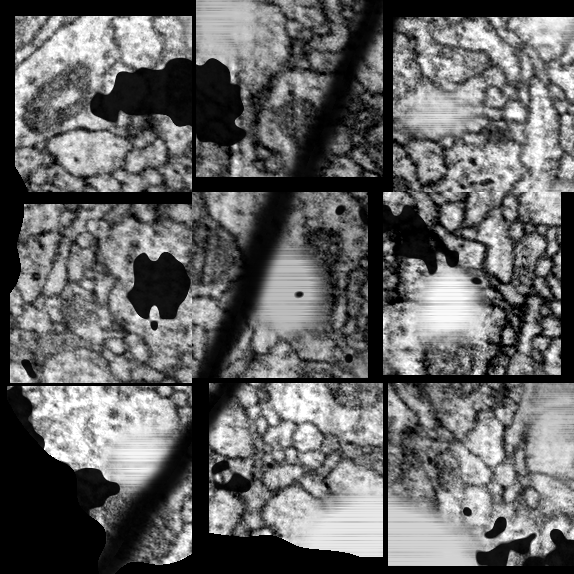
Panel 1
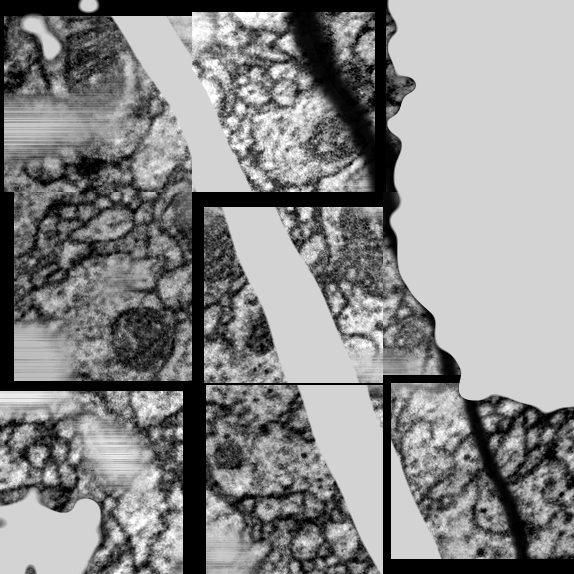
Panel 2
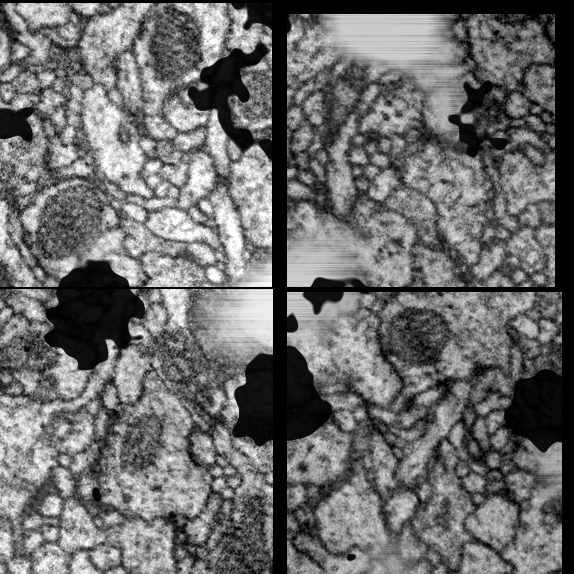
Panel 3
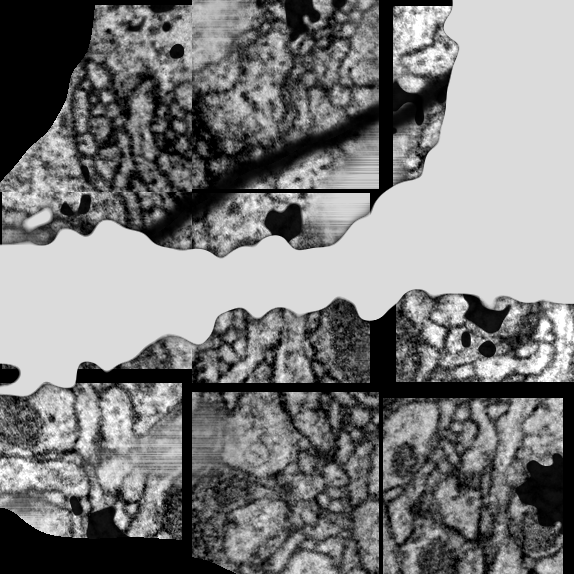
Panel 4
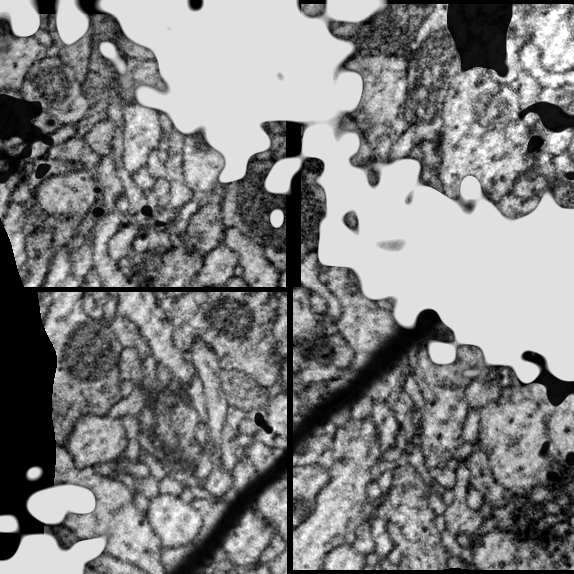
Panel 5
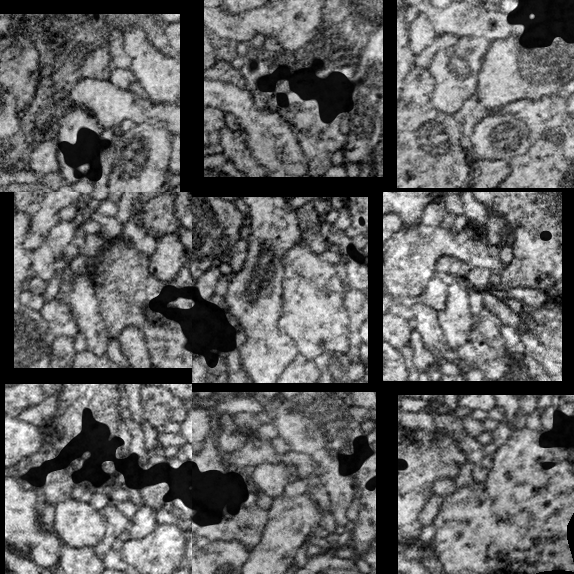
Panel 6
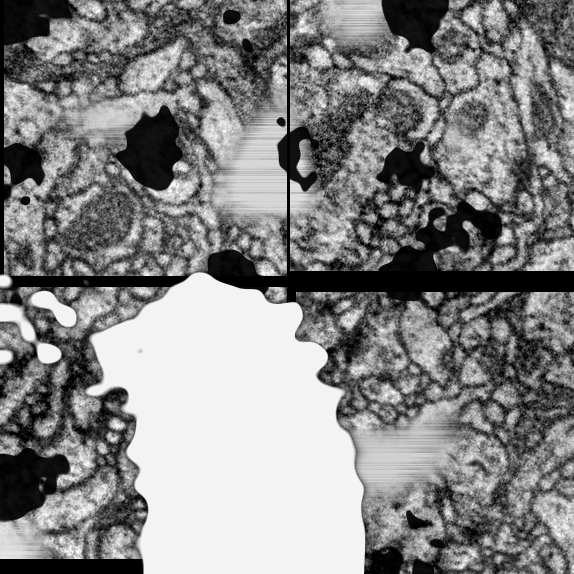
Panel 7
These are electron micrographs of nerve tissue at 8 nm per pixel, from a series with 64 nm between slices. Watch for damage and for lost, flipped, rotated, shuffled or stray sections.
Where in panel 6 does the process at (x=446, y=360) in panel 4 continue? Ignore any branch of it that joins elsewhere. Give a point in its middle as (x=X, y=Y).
(x=157, y=215)

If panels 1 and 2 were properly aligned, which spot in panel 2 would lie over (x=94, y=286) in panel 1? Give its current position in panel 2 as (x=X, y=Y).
(x=31, y=320)

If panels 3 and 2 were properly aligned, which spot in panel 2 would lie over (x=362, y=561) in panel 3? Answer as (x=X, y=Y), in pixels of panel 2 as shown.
(x=177, y=573)

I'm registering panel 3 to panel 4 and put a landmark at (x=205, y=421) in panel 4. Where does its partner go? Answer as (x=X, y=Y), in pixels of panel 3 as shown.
(x=202, y=413)

